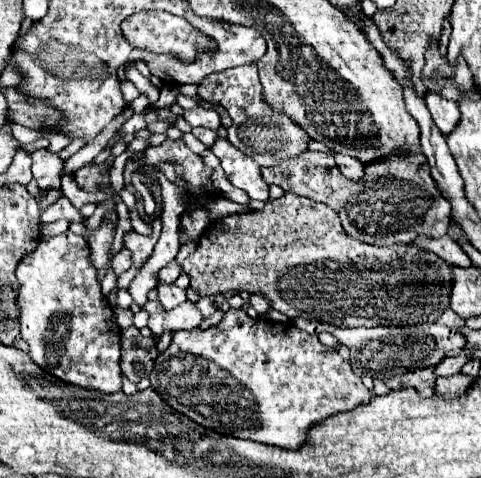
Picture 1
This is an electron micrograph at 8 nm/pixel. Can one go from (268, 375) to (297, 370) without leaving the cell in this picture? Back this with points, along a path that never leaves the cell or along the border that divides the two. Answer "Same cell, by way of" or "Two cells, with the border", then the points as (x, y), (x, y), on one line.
Same cell, by way of (283, 374)

